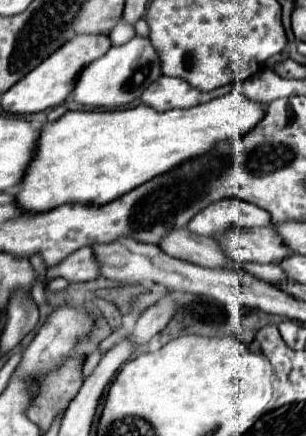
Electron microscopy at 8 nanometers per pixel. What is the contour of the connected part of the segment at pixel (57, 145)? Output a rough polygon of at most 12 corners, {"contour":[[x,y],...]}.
{"contour":[[240,90],[186,110],[66,112],[18,184],[30,214],[104,206],[264,104]]}

